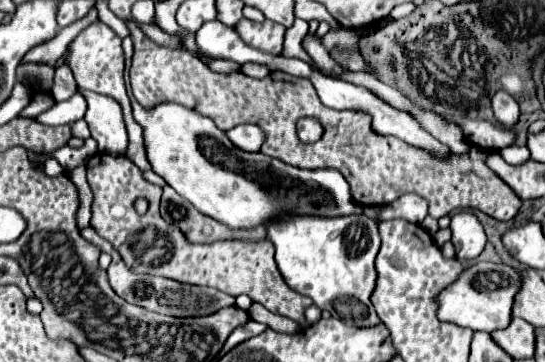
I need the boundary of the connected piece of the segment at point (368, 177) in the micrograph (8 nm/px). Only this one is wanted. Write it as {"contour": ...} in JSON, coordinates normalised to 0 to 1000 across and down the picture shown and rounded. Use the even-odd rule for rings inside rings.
{"contour":[[[235,64],[235,75],[250,113],[239,188],[240,243],[264,296],[319,279],[385,323],[407,362],[440,340],[466,340],[492,373],[484,428],[550,467],[620,467],[639,500],[657,566],[712,566],[741,533],[763,533],[789,561],[789,594],[800,605],[818,599],[833,577],[862,572],[914,610],[936,610],[954,583],[958,555],[903,467],[892,461],[888,439],[895,423],[884,423],[884,412],[862,412],[855,428],[804,445],[796,428],[760,412],[730,378],[690,378],[679,356],[679,318],[668,307],[613,307],[591,290],[565,218],[539,218],[539,229],[532,229],[517,196],[503,196],[484,218],[462,218],[444,202],[393,202],[349,141],[294,130],[268,108],[246,64]],[[554,323],[583,329],[594,351],[587,390],[554,395],[547,384],[543,340]]]}

